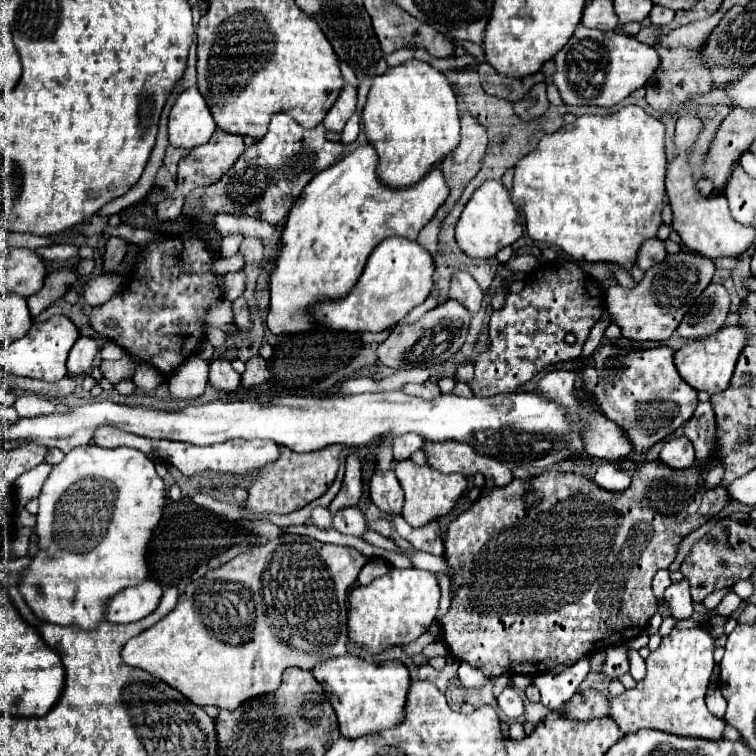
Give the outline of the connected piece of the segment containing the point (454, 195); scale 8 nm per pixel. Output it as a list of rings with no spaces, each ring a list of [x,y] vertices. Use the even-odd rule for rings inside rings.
[[[462,112],[460,126],[462,126],[460,144],[456,146],[456,150],[452,154],[448,154],[442,160],[442,170],[444,170],[444,176],[450,186],[450,194],[442,206],[444,212],[456,204],[456,200],[460,198],[462,186],[472,176],[476,176],[480,162],[484,158],[484,152],[486,152],[486,144],[488,144],[488,134],[486,134],[484,126],[480,126],[480,122],[476,122],[476,118],[472,118],[472,114]]]

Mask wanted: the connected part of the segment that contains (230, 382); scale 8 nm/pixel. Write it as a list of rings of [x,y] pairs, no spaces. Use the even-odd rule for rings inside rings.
[[[214,358],[210,360],[210,384],[224,392],[234,392],[240,384],[240,374],[232,370],[228,360]]]

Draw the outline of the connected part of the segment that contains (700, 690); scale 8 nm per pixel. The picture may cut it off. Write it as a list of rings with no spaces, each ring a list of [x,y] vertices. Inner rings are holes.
[[[704,626],[686,630],[674,628],[668,636],[664,636],[660,646],[646,658],[646,678],[640,680],[636,688],[626,690],[616,698],[608,698],[610,718],[618,724],[620,732],[628,734],[638,728],[656,728],[676,736],[704,738],[712,742],[722,740],[726,722],[710,714],[704,704],[708,680],[714,668],[714,642],[716,640]]]

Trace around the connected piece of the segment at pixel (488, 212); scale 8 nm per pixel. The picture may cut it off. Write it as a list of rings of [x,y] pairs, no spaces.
[[[486,180],[468,200],[456,224],[456,244],[470,258],[492,258],[500,248],[522,236],[522,218],[500,180]]]

